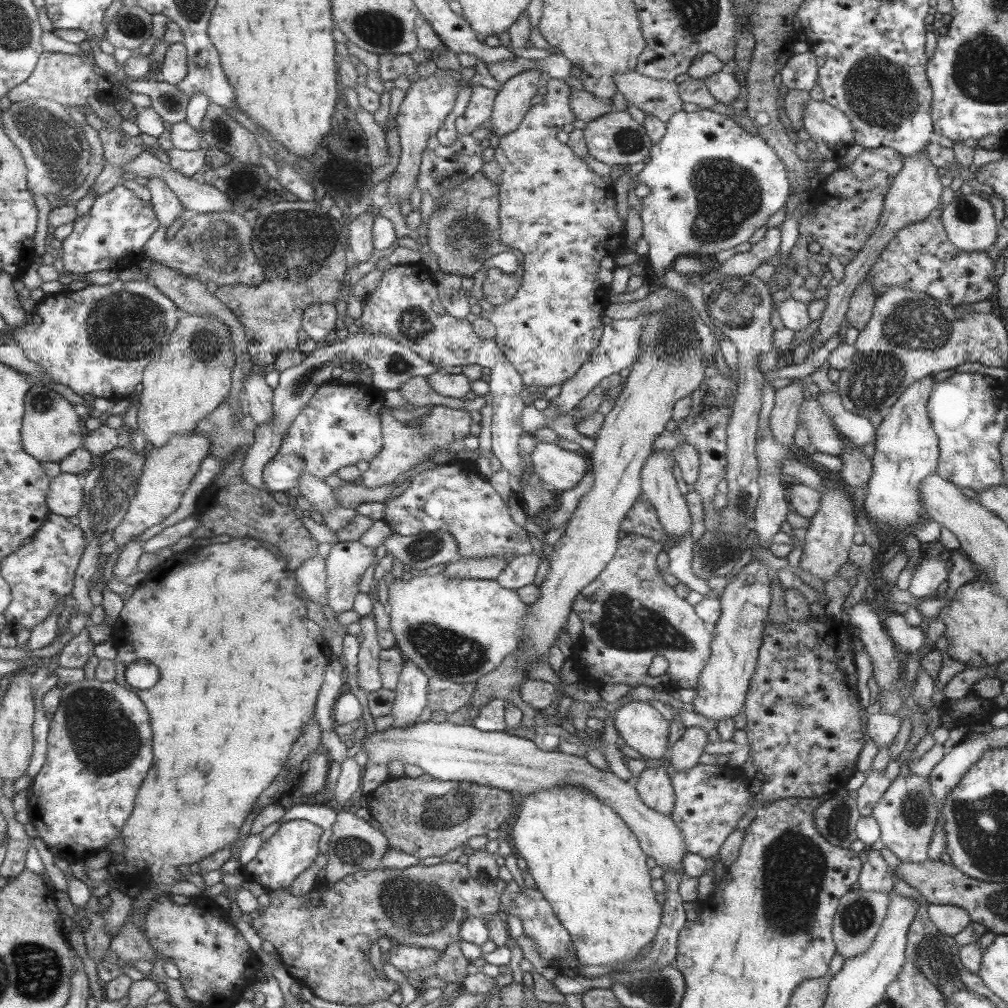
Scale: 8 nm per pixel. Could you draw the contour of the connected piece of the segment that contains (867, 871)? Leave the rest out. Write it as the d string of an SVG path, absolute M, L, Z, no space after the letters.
M866 848L866 861L860 868L860 876L857 879L862 891L875 891L890 893L893 878L887 870L887 863L879 854L879 850Z

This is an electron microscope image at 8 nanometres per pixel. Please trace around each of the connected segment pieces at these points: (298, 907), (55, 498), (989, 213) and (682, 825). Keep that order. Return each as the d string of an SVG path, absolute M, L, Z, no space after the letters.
M448 861L403 869L358 870L335 881L331 886L323 880L301 896L291 895L288 887L267 890L269 904L265 906L265 911L256 918L246 919L257 936L275 948L288 975L305 985L313 996L345 1006L367 1005L373 1001L387 1000L388 995L398 991L398 986L393 981L377 977L369 963L367 955L371 943L385 936L394 944L431 948L441 954L449 942L460 940L458 932L465 918L497 913L499 896L502 892L507 892L506 885L497 878L497 882L481 886L469 876L466 865Z
M62 471L52 479L48 495L51 513L67 518L78 516L85 504L83 476Z
M955 194L942 209L940 222L948 231L948 240L965 253L985 250L995 240L997 224L991 204L979 195Z
M665 762L665 768L676 794L670 816L684 836L685 852L697 854L704 859L717 856L725 838L754 803L751 792L747 791L748 787L745 782L741 782L735 769L726 765L704 766L698 763L683 773L674 772Z

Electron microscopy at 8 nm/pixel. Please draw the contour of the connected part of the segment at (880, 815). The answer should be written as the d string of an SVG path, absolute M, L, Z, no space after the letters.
M911 773L910 776L898 775L871 810L872 818L877 822L880 840L889 848L900 862L919 863L928 860L929 842L936 827L937 808L935 796L931 794L929 778L921 778Z

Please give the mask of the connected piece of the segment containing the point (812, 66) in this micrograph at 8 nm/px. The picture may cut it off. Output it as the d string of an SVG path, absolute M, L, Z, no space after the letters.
M811 50L792 55L780 70L780 76L781 84L785 85L787 90L811 90L817 80L817 66Z

